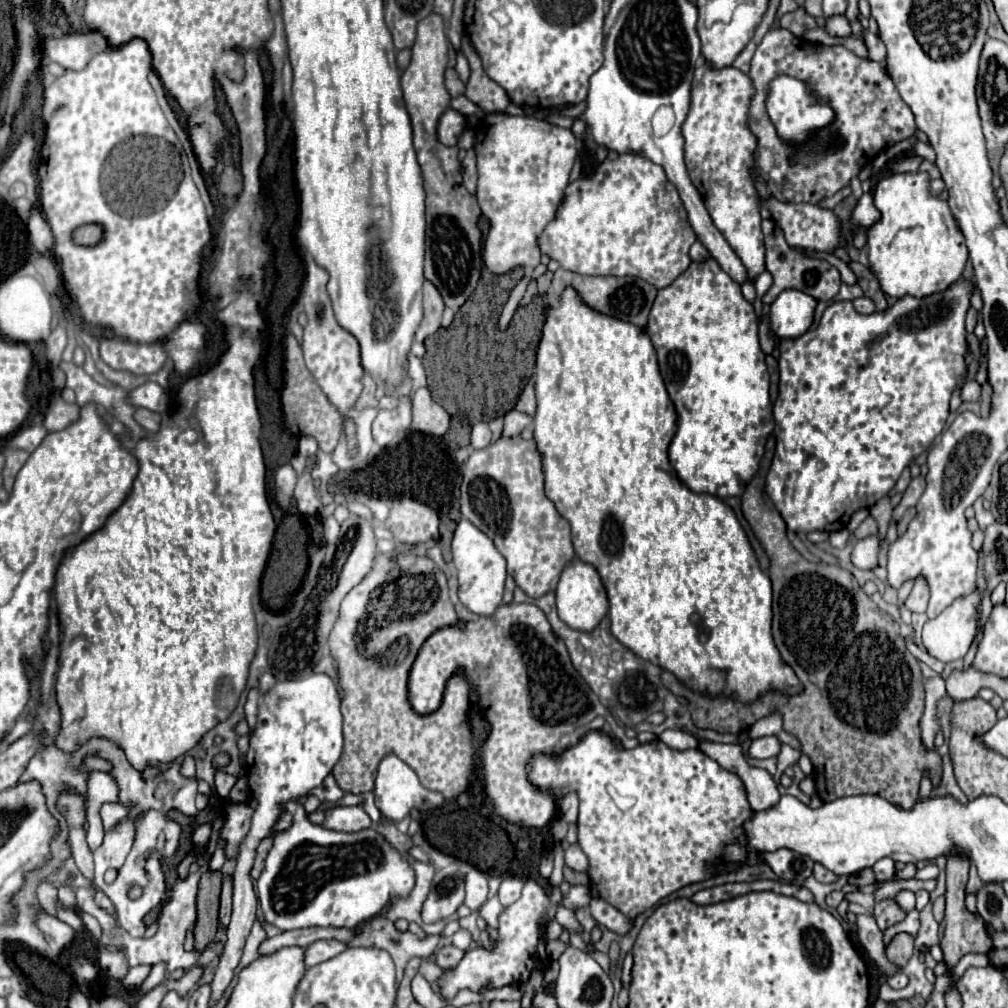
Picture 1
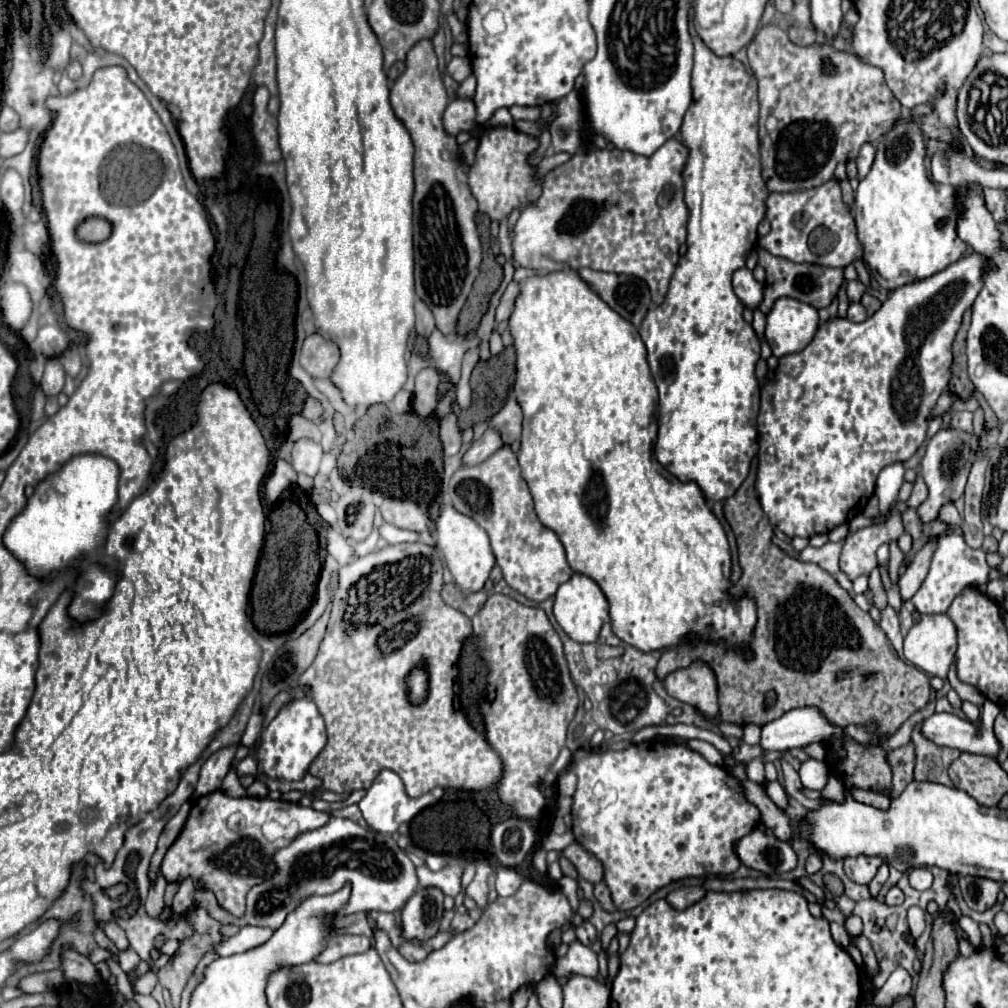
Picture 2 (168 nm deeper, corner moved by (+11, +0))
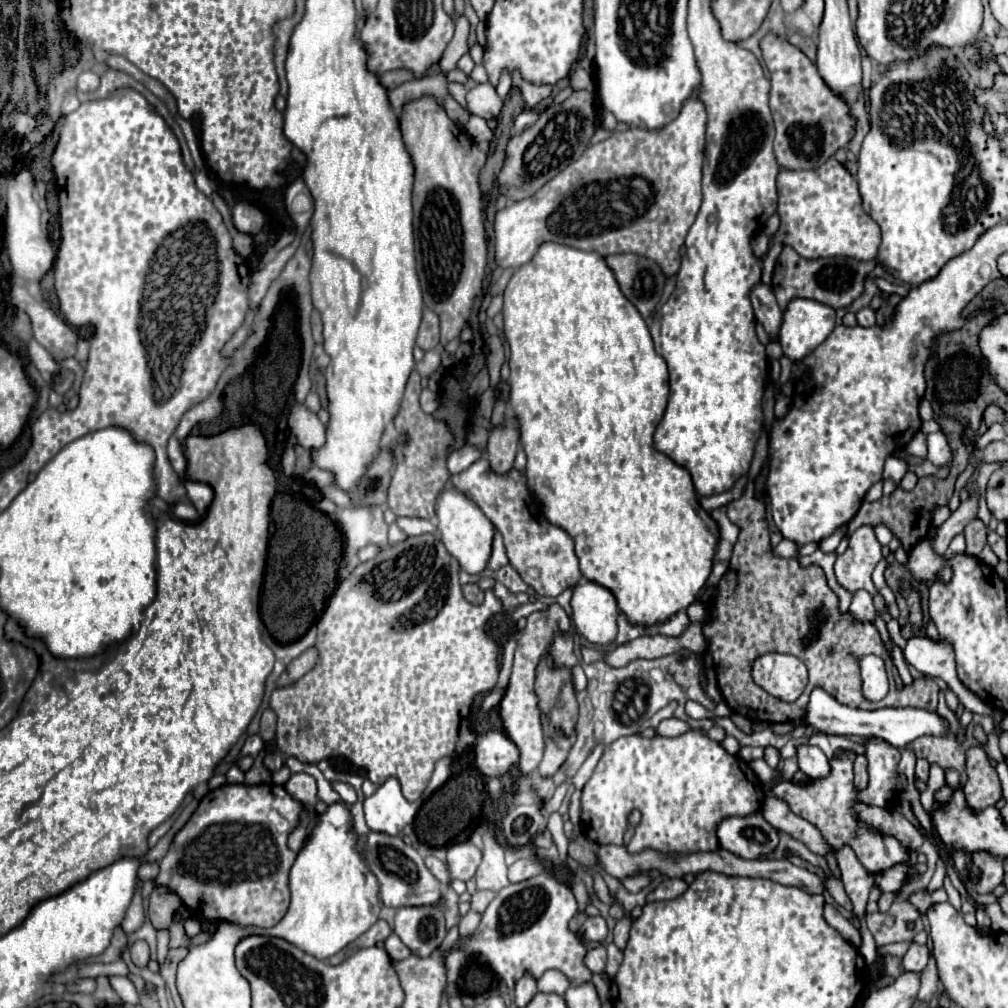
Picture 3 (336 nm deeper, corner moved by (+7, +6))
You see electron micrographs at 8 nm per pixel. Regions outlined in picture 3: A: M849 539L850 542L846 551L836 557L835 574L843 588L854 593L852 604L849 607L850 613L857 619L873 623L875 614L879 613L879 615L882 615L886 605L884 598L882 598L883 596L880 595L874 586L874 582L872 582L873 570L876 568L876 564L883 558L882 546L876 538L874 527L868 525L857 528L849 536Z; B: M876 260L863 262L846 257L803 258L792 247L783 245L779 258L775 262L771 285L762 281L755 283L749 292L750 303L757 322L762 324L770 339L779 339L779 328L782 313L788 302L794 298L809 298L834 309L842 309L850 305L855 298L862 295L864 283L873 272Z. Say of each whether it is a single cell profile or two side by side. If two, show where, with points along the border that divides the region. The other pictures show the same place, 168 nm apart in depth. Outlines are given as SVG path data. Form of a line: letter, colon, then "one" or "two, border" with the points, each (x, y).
A: two, border (854, 593), (858, 589), (864, 589), (871, 596), (873, 606), (877, 612)
B: two, border (771, 285), (775, 300), (783, 310)

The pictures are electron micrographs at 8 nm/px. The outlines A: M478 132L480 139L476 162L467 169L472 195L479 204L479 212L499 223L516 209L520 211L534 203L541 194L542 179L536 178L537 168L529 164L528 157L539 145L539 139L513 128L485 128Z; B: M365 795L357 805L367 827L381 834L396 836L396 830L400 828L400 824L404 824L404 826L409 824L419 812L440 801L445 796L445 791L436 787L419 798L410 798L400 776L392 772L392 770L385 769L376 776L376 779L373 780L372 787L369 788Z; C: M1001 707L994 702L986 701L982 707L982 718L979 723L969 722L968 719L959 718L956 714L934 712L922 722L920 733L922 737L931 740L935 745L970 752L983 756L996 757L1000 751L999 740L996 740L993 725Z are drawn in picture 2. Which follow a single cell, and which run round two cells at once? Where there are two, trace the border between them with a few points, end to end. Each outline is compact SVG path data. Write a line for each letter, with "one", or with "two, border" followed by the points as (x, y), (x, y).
A: one
B: one
C: one

